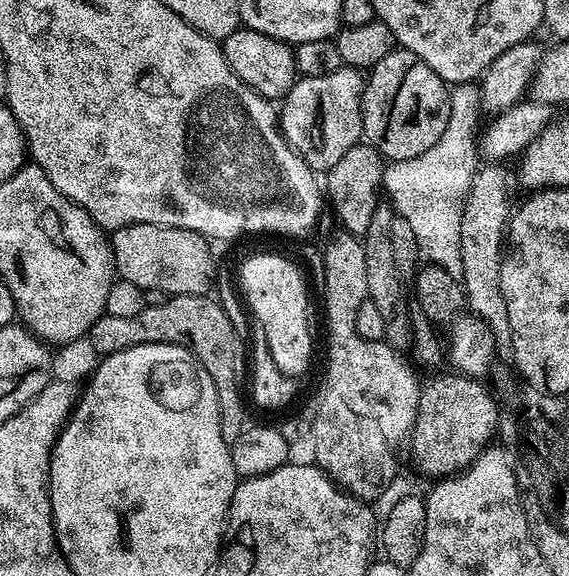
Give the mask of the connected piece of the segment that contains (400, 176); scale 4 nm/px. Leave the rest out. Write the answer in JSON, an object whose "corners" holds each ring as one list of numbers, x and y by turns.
{"corners":[[464,81,449,90,450,118,446,131,429,150,414,159,389,162,382,182,393,210,408,223,421,251,431,264,440,265,455,281,463,280,461,221,469,198,470,183,478,168,477,131,483,97,477,82]]}

